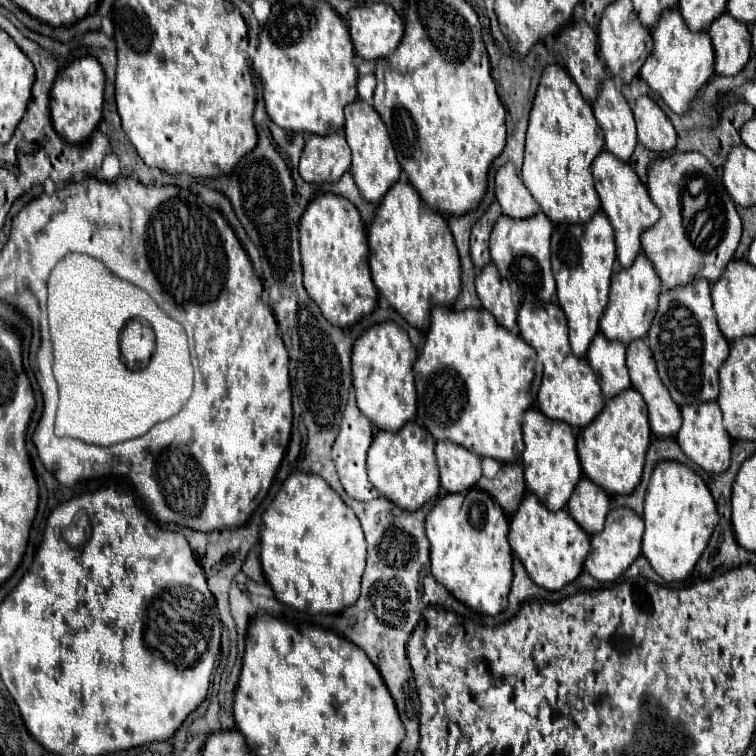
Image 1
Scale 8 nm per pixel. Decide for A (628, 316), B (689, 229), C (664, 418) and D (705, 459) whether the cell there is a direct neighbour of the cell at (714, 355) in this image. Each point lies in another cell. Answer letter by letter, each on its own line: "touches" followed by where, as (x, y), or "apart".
A: touches (654, 314)
B: touches (688, 283)
C: touches (658, 373)
D: touches (697, 403)

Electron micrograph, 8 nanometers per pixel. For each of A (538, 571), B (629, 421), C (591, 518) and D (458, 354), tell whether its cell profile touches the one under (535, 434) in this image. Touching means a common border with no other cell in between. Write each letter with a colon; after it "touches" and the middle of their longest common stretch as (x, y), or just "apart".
A: touches (542, 503)
B: touches (577, 454)
C: touches (572, 491)
D: touches (522, 432)

